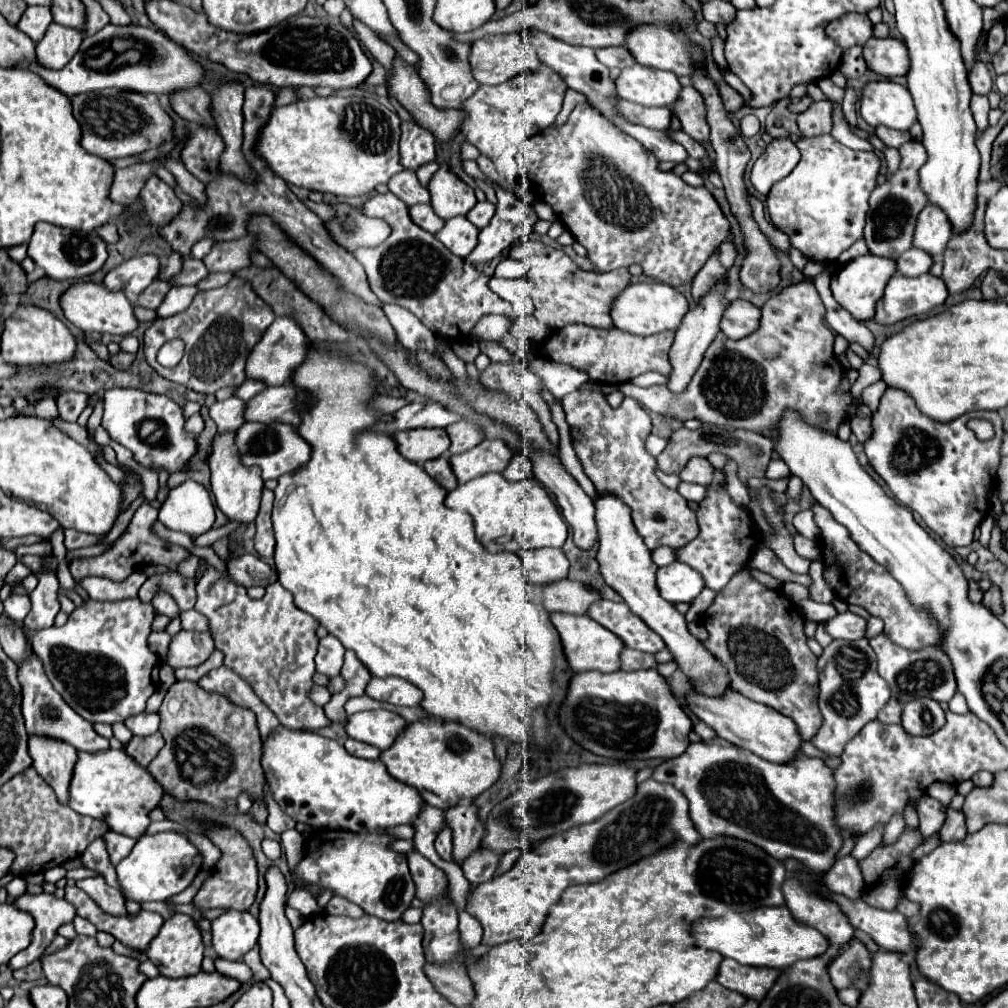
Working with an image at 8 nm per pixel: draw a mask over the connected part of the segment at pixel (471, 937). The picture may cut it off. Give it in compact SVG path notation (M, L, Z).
M459 912L459 936L467 948L475 948L481 942L481 924L467 912Z

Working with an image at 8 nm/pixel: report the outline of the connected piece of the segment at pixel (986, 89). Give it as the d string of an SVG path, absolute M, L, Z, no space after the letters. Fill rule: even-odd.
M977 60L975 66L973 66L973 70L969 72L969 84L971 84L971 88L973 88L975 94L987 96L991 92L993 80L991 80L991 74L989 74L987 66L981 60Z

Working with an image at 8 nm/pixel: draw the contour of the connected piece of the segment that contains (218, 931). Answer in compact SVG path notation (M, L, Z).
M229 910L211 922L213 950L227 960L241 960L259 940L259 922L251 912Z

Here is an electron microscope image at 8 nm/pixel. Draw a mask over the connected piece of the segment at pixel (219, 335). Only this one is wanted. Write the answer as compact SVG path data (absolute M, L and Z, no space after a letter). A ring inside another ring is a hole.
M231 278L229 284L221 288L197 292L185 312L163 320L157 318L143 336L145 360L159 376L201 394L215 394L219 388L241 386L245 382L245 360L273 320L273 310L253 292L251 284L241 278ZM173 338L185 342L185 354L175 368L163 368L157 364L155 356L157 350Z

